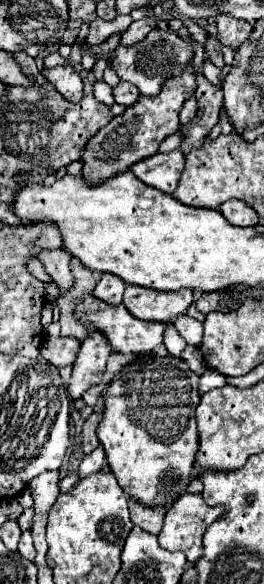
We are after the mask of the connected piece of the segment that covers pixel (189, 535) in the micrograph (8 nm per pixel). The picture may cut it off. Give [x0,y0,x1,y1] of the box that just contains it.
[159,493,223,563]

